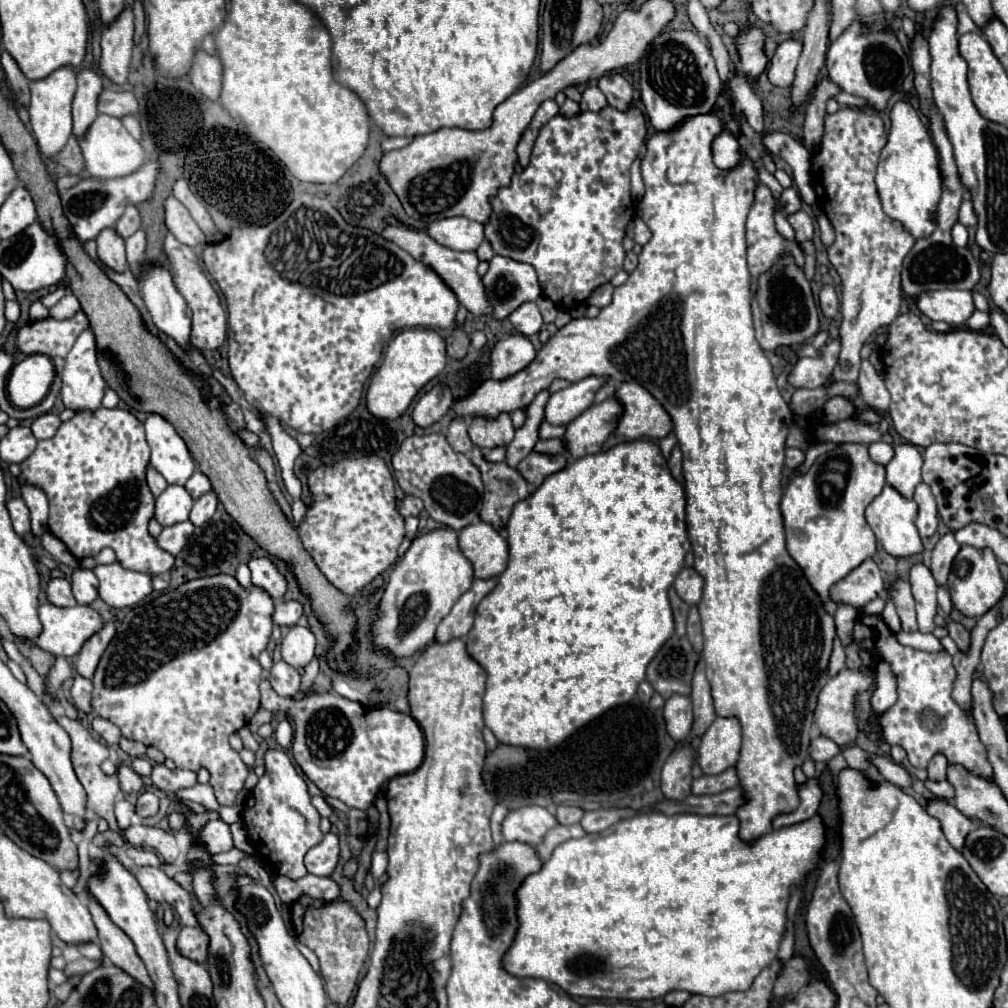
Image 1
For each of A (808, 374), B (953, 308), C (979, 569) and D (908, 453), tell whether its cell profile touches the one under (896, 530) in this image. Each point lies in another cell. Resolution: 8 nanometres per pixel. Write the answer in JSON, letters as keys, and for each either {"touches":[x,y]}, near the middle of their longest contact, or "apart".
{"A":"apart","B":"apart","C":"apart","D":{"touches":[897,491]}}

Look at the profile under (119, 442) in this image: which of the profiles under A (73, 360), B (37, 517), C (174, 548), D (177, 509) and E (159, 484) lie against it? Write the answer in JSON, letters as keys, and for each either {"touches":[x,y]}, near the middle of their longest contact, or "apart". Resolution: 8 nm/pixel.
{"A":{"touches":[89,411]},"B":{"touches":[45,496]},"C":{"touches":[163,549]},"D":{"touches":[153,508]},"E":{"touches":[148,484]}}

